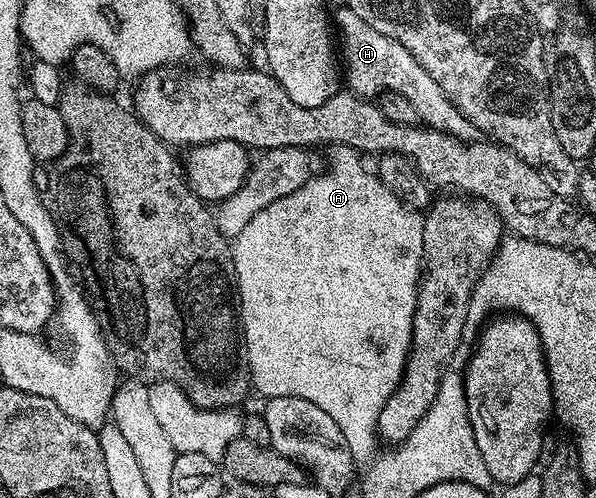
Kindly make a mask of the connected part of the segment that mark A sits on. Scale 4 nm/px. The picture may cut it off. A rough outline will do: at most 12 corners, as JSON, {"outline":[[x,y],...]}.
{"outline":[[356,148],[233,238],[254,391],[356,461],[411,355],[422,211]]}

